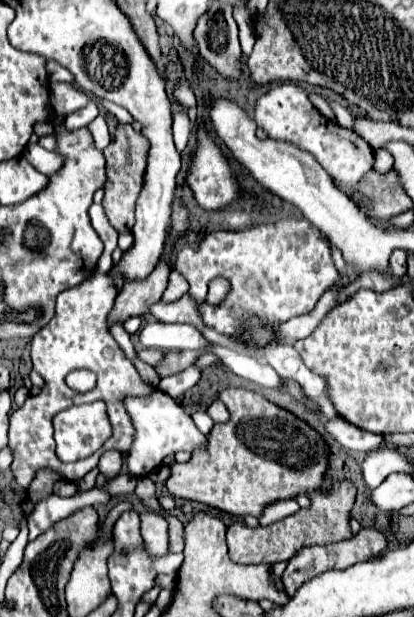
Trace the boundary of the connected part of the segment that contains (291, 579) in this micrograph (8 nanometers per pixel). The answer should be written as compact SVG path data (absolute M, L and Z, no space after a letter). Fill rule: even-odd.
M364 527L360 529L360 533L356 533L352 539L348 541L340 541L340 543L332 543L332 545L322 545L322 547L304 547L304 551L298 551L296 557L290 559L284 575L282 575L282 583L284 583L284 589L286 593L292 597L296 593L296 589L314 579L316 575L324 573L324 571L330 571L330 569L346 569L354 563L360 563L360 561L368 561L376 555L380 555L380 551L386 547L386 539L380 531L376 531L374 527Z

